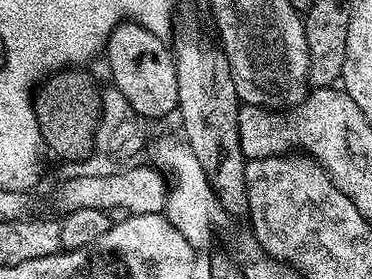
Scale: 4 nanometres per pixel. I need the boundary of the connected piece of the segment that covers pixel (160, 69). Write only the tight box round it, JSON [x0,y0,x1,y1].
[103,21,179,121]

